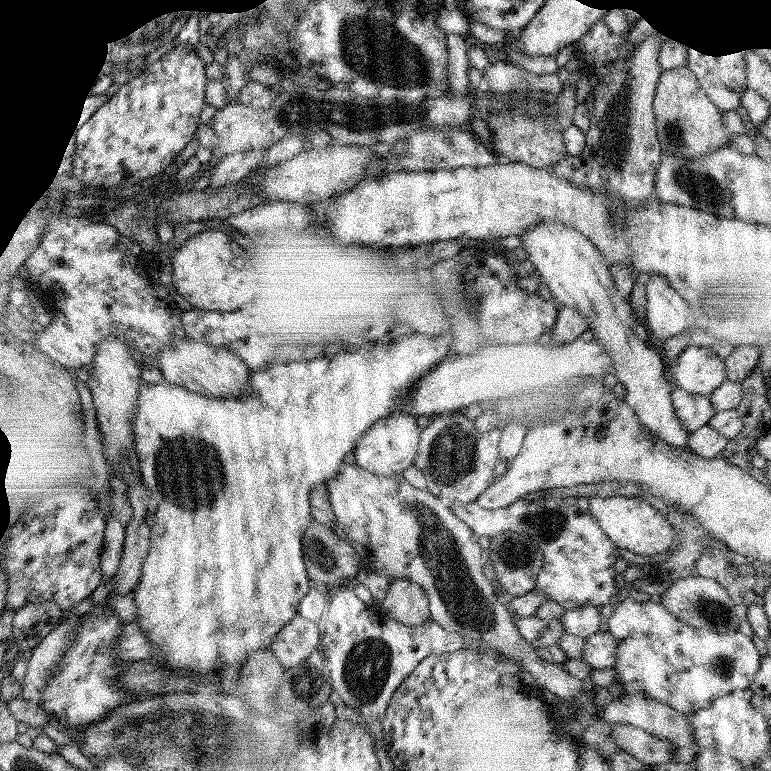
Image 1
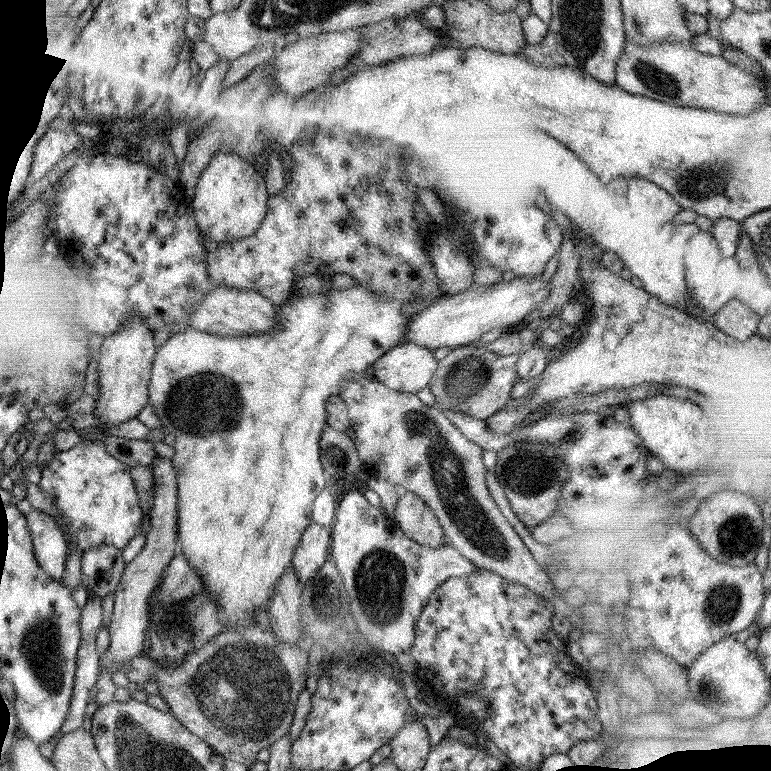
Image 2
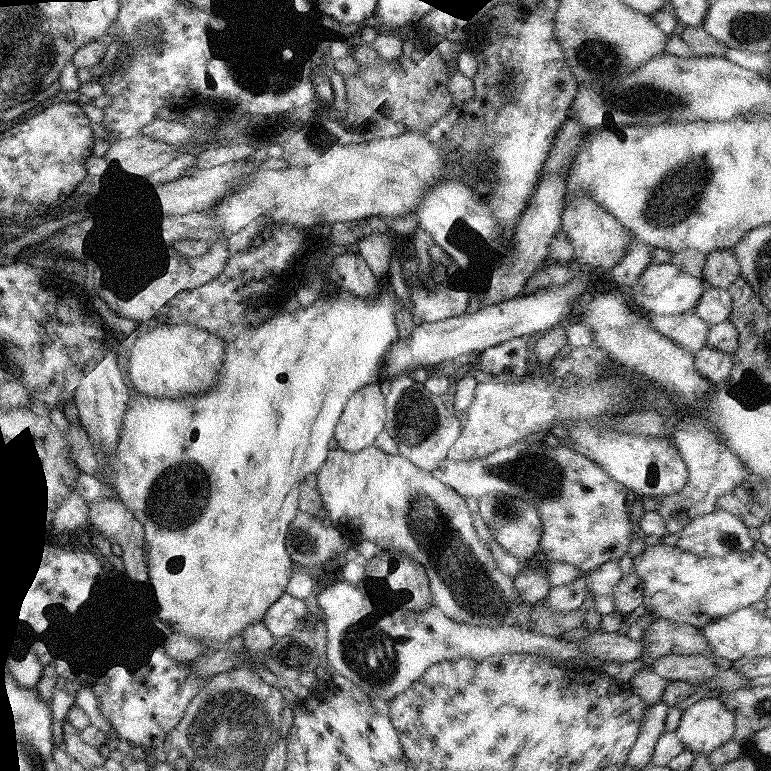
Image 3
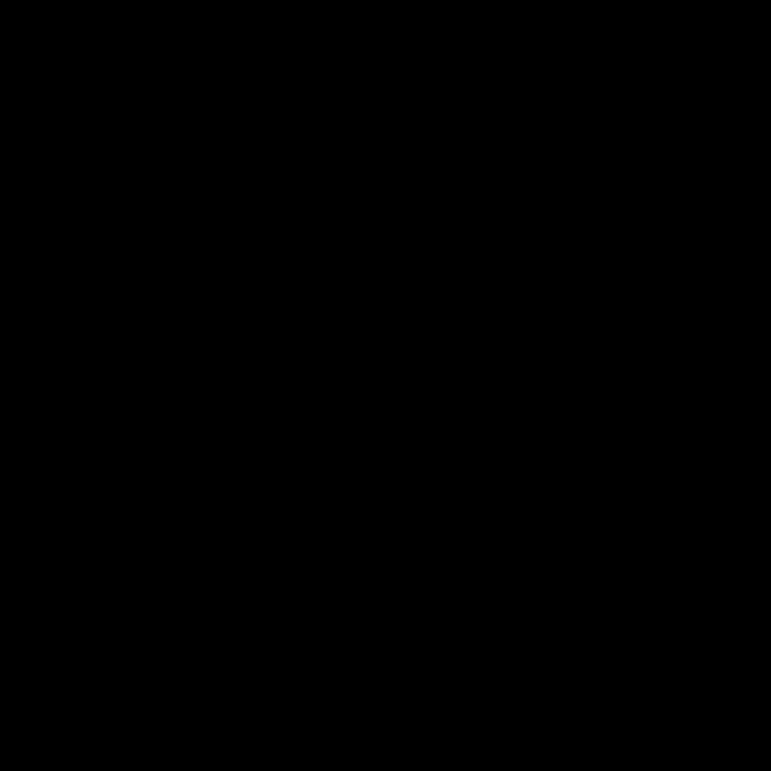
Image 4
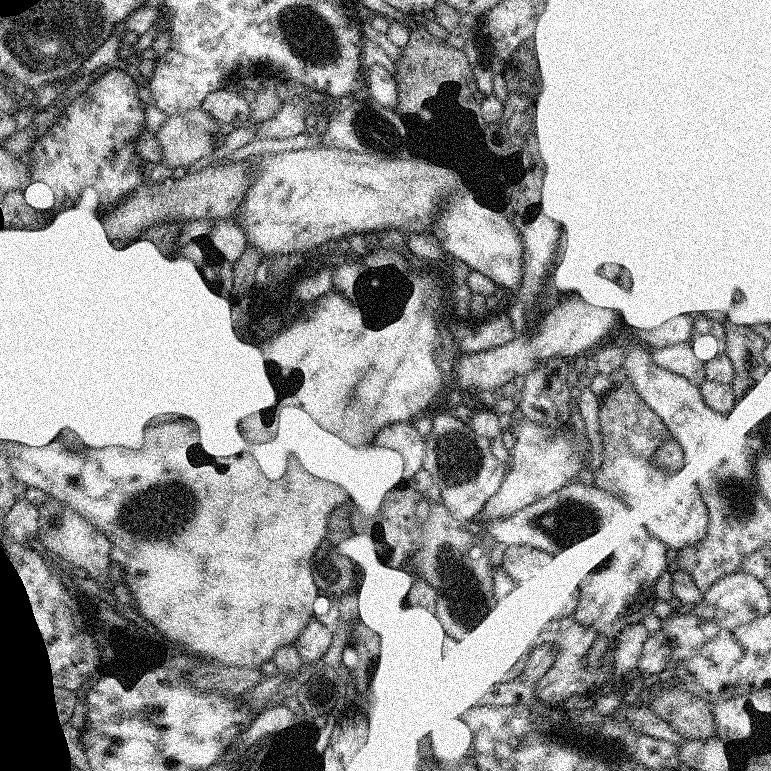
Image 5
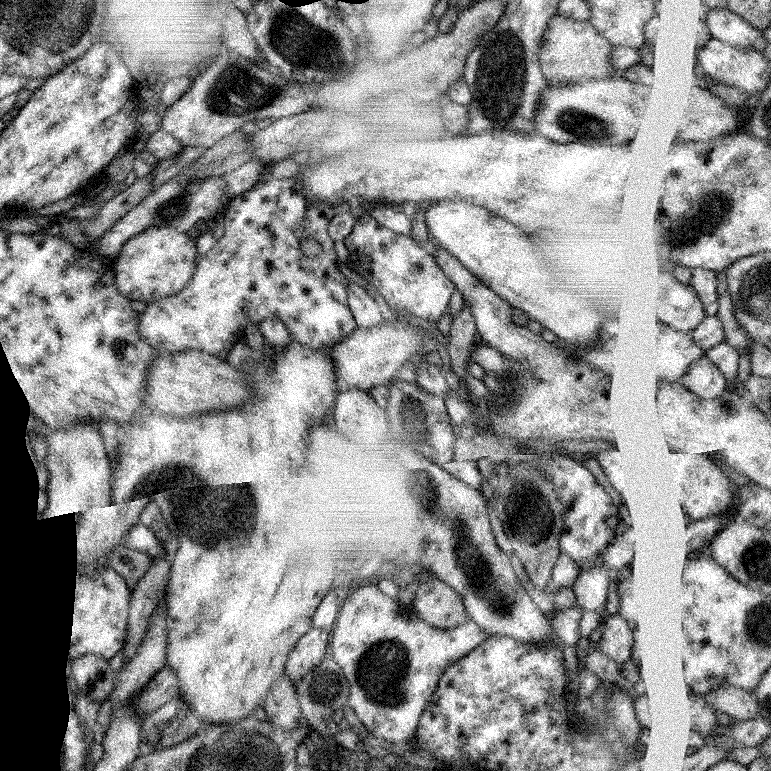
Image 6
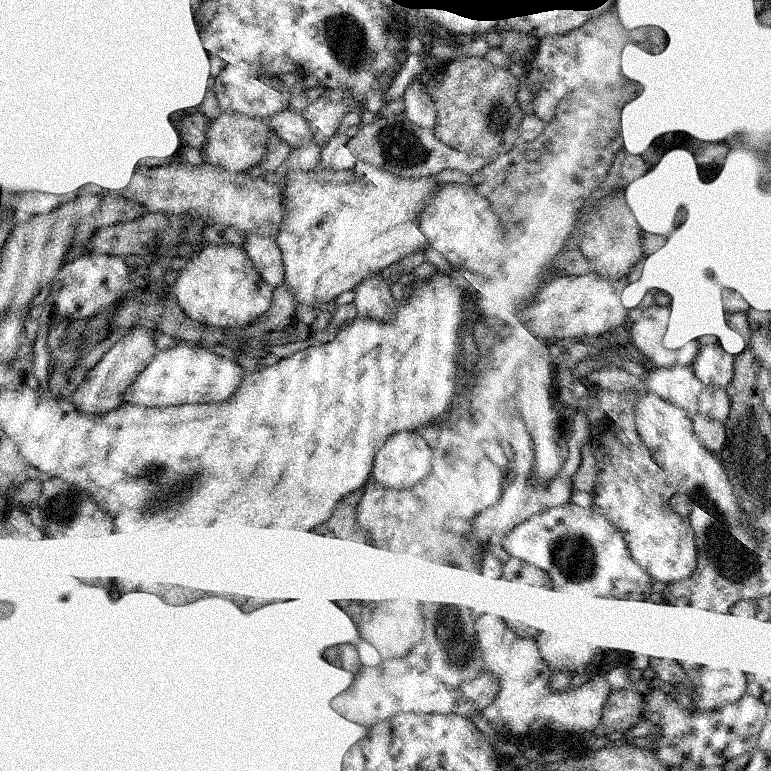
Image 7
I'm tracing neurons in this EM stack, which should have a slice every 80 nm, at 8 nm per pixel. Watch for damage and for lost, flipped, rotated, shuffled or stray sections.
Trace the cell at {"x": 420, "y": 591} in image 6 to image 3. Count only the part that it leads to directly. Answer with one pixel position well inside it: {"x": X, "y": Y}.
{"x": 399, "y": 580}

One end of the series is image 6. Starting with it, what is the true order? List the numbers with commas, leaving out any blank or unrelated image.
6, 2, 1, 3, 5, 7

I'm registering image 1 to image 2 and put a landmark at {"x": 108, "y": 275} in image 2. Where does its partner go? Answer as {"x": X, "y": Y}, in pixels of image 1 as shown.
{"x": 79, "y": 316}

